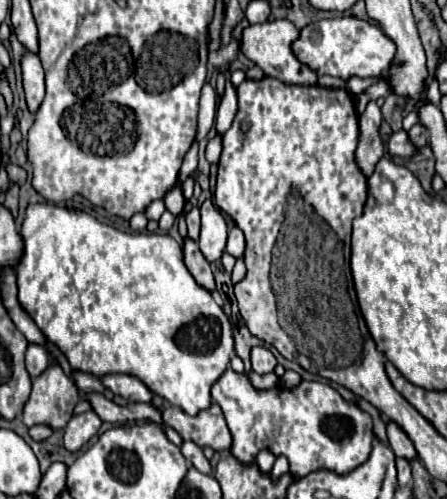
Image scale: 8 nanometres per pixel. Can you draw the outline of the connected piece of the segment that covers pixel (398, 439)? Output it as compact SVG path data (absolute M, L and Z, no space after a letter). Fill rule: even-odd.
M393 420L387 422L387 436L389 436L389 444L391 444L395 456L401 456L407 460L413 460L417 456L415 446L409 440L409 436L405 436L405 432L401 432L401 426L393 424Z

